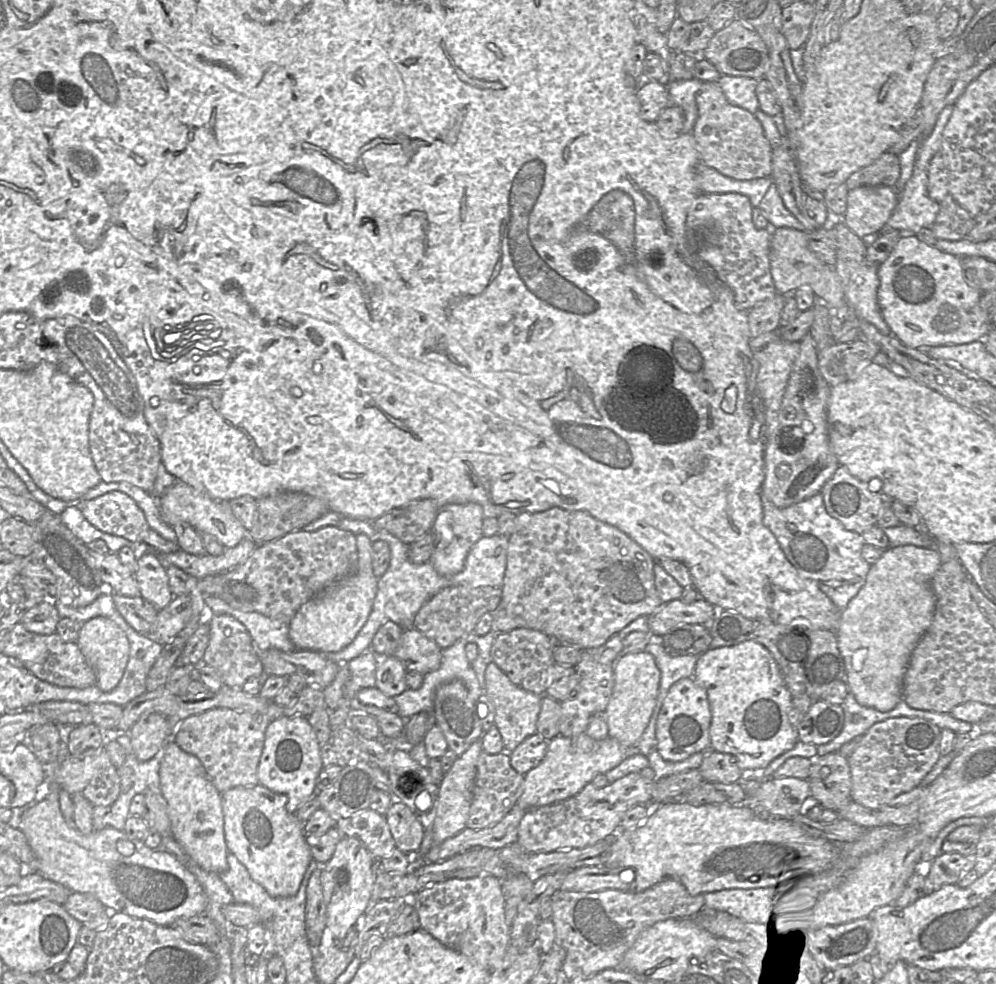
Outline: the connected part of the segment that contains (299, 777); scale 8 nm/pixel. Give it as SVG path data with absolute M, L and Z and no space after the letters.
M283 716L269 723L258 765L259 784L272 792L287 795L288 812L294 813L314 793L322 768L320 743L307 717Z

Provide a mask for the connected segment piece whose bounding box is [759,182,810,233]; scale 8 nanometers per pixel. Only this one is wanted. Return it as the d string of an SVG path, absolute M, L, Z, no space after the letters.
M773 182L761 200L759 208L771 229L792 228L801 232L810 232L786 208Z

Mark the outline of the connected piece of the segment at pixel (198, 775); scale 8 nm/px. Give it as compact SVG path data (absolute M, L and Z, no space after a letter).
M174 741L165 745L164 758L160 766L161 794L167 801L168 815L171 822L172 836L202 869L221 874L228 868L229 852L224 833L224 815L221 794L208 777L201 761L182 750Z

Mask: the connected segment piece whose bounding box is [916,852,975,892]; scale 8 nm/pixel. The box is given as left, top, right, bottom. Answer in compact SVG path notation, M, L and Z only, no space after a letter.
M942 852L932 862L920 860L916 865L916 871L929 879L933 892L945 884L956 884L974 866L975 854L964 856L957 852Z

